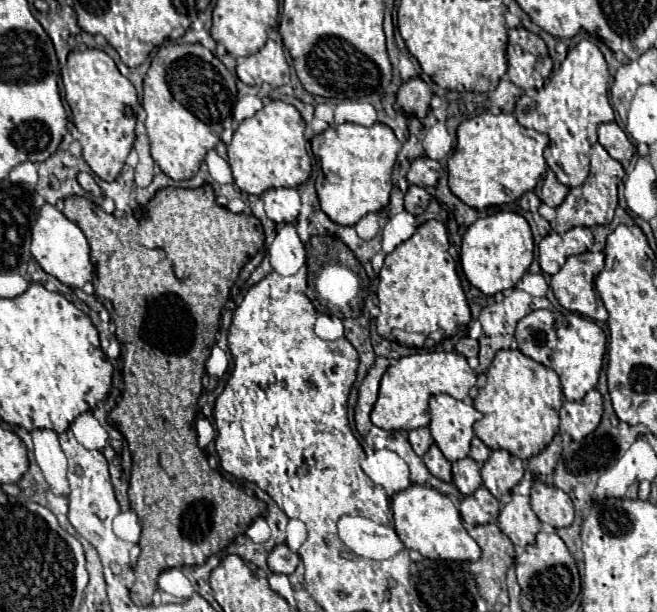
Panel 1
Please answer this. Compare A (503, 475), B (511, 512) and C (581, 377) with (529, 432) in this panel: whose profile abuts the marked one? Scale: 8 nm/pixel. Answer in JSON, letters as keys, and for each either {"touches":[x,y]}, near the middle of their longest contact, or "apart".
{"A":{"touches":[510,453]},"B":"apart","C":{"touches":[543,366]}}

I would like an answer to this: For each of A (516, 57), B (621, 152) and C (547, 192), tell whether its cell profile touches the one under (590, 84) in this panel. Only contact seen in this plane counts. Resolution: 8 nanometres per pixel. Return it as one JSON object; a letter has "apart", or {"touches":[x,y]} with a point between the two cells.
{"A":{"touches":[542,86]},"B":{"touches":[599,125]},"C":{"touches":[557,178]}}

